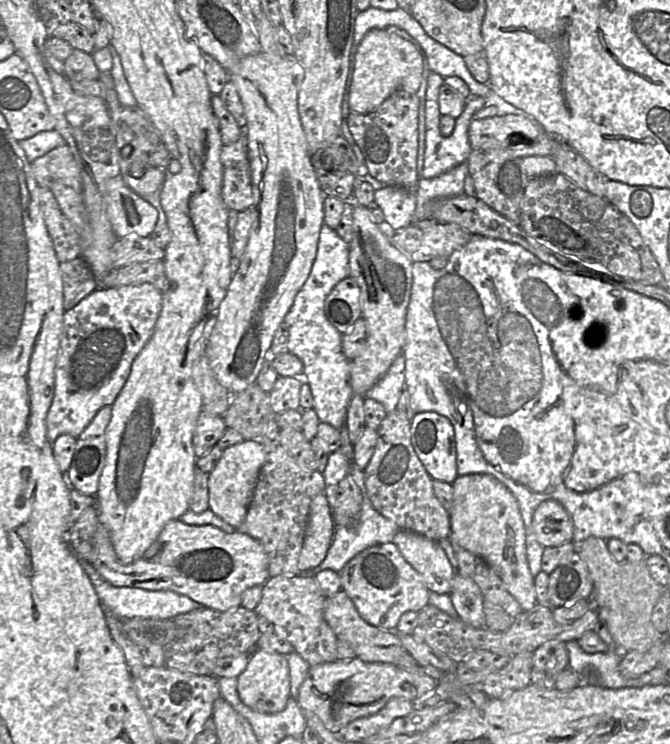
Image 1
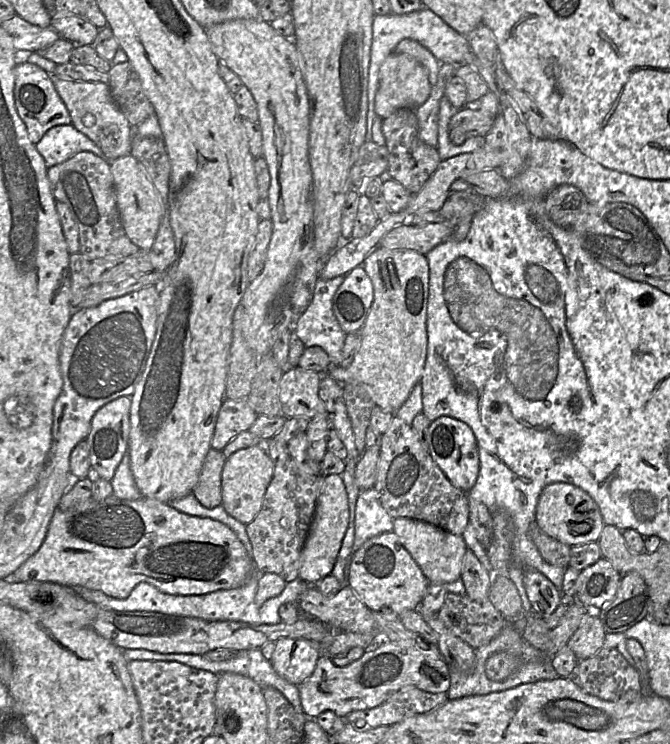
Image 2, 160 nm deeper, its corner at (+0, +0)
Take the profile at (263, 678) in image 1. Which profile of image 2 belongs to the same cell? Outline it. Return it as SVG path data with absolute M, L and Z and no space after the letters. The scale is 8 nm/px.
M280 638L274 644L270 662L282 678L297 686L312 675L321 656L317 642L305 638Z

